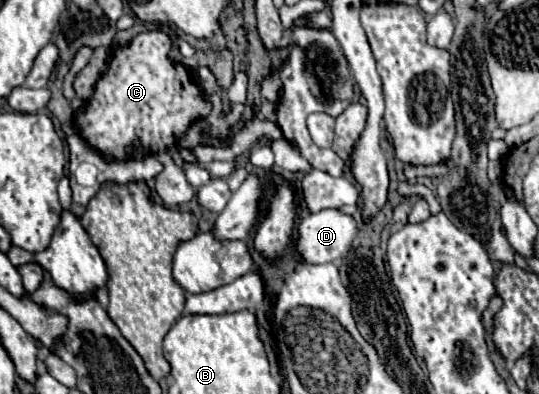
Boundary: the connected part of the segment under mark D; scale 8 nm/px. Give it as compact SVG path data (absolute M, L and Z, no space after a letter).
M323 209L301 219L297 251L307 263L329 263L341 259L357 239L357 221L339 209Z

